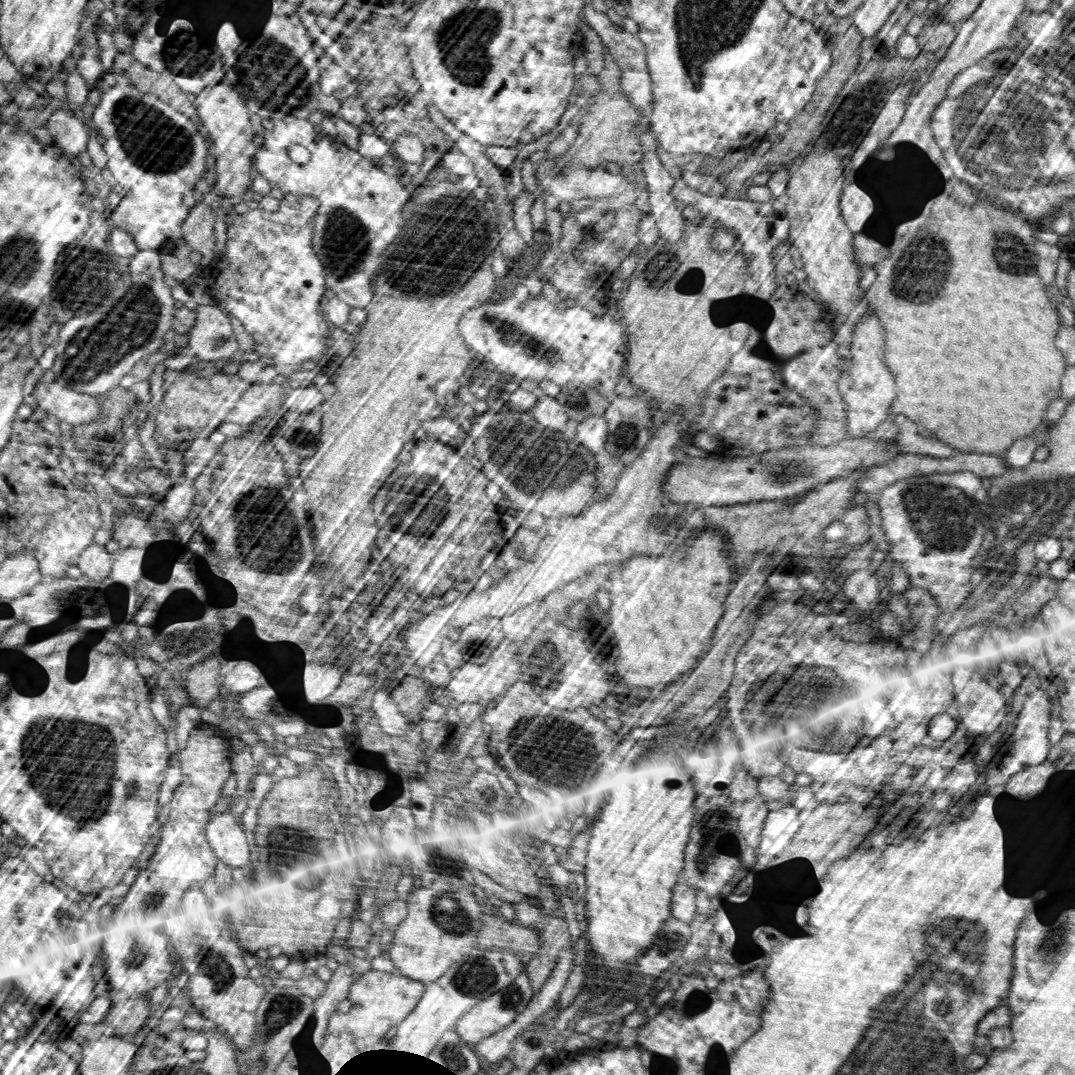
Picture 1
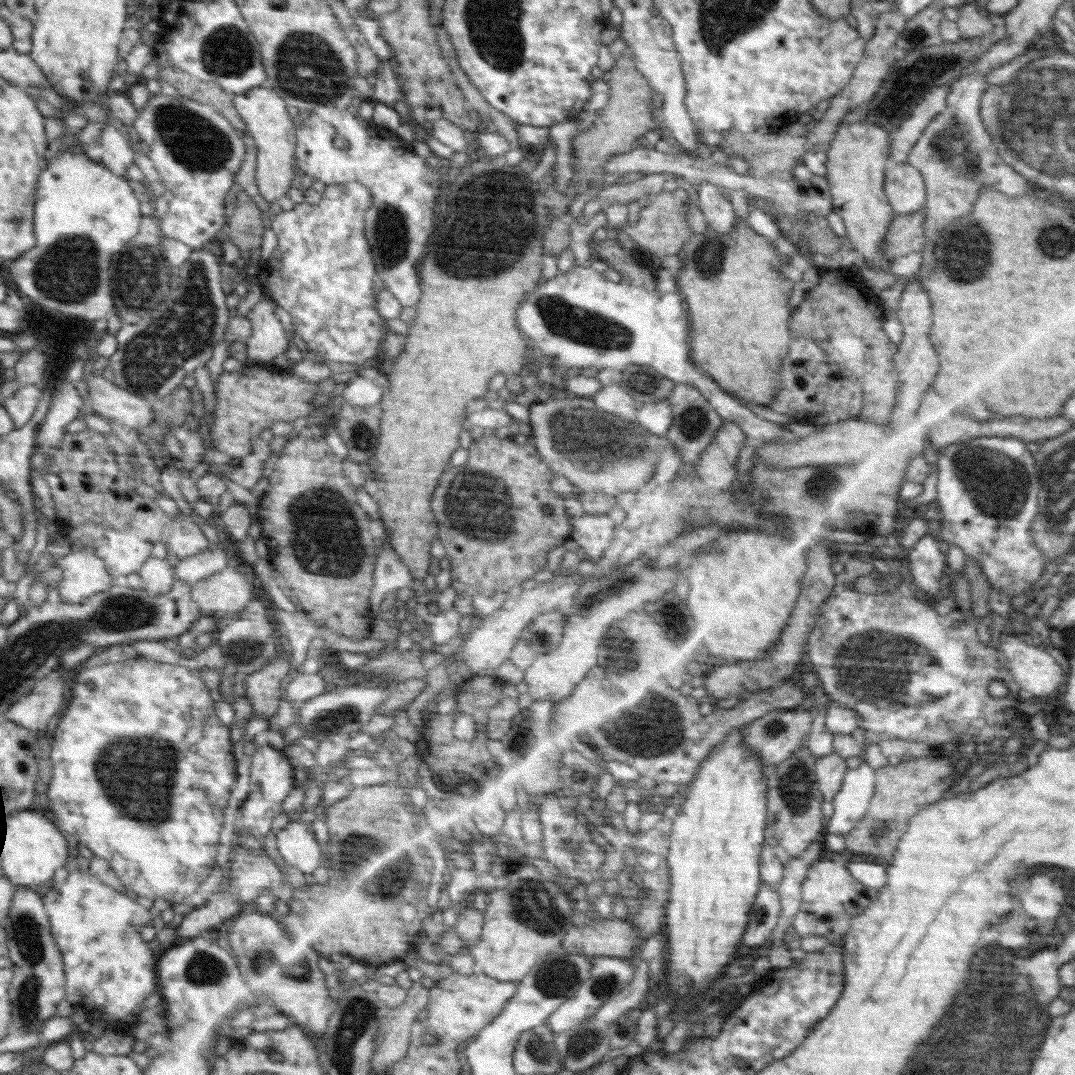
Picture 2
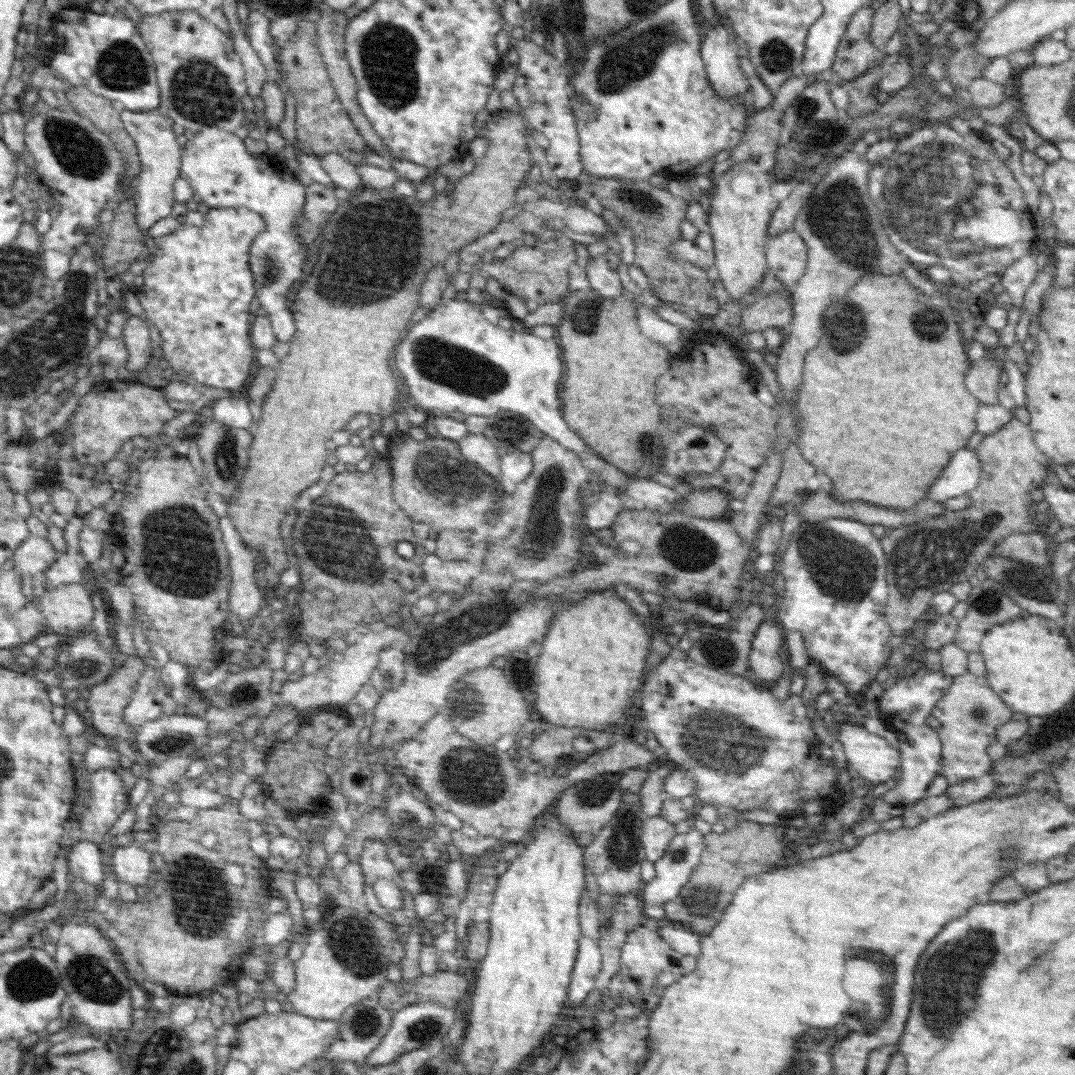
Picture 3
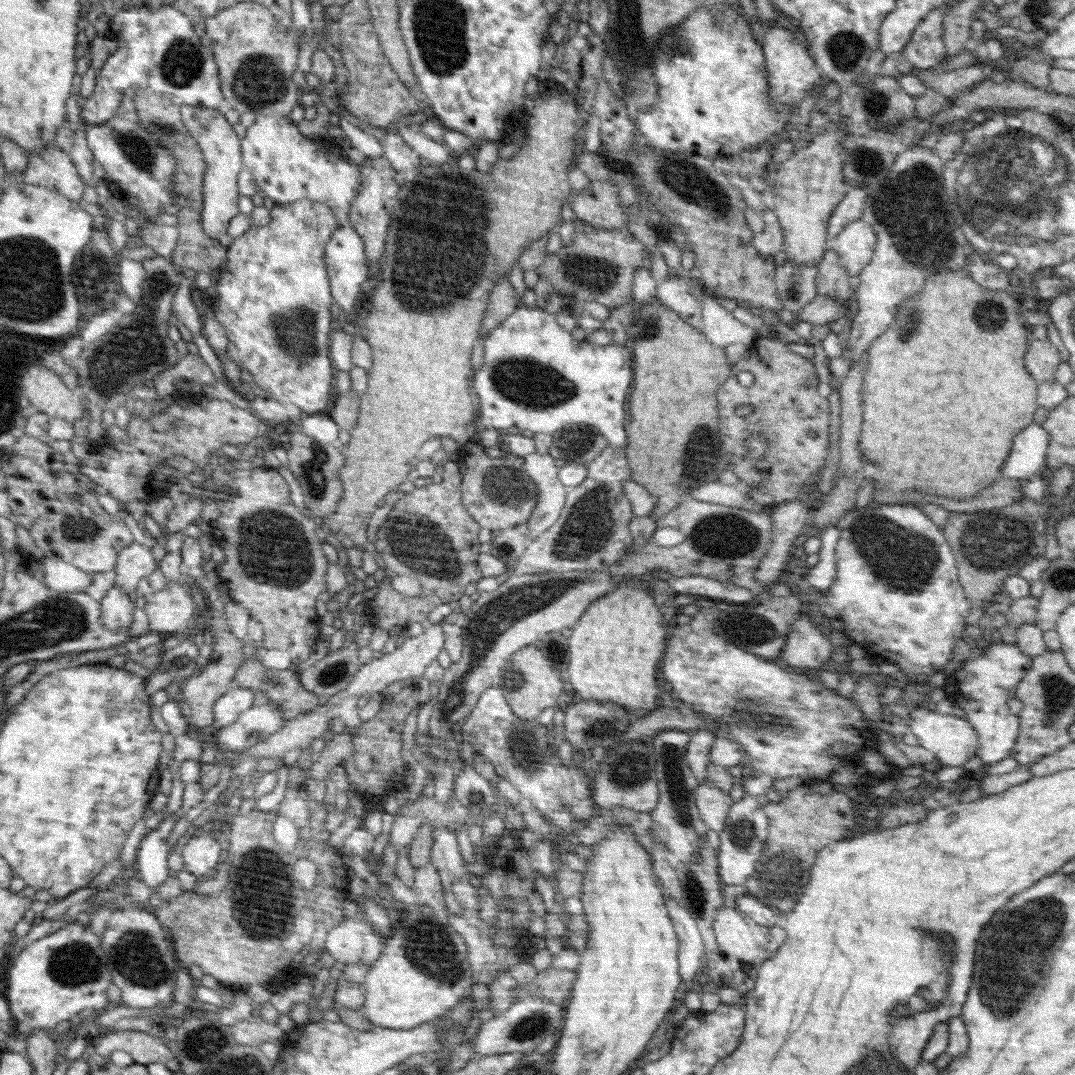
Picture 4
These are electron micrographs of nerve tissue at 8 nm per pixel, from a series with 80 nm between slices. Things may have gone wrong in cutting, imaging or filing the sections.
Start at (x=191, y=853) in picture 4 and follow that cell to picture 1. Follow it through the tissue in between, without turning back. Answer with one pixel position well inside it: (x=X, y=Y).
(x=228, y=839)

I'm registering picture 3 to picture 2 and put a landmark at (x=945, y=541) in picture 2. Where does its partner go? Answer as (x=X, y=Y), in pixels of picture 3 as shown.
(x=787, y=617)

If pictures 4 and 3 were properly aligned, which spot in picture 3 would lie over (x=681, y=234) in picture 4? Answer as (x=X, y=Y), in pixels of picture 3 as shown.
(x=621, y=242)

